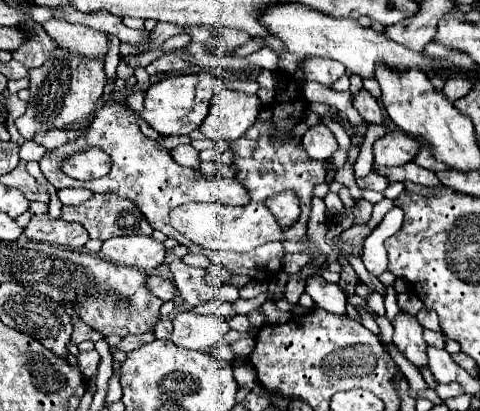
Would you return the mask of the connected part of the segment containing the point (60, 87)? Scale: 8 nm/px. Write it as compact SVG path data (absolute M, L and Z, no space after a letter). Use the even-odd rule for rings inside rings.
M56 47L52 57L38 69L30 69L30 101L28 109L22 117L16 119L16 127L20 135L30 141L36 133L48 129L66 129L70 123L88 119L90 113L96 111L98 99L102 97L104 85L108 83L104 73L104 61L96 61L94 57L80 57L80 53L68 53L66 49Z

